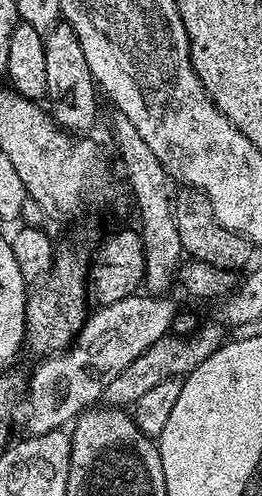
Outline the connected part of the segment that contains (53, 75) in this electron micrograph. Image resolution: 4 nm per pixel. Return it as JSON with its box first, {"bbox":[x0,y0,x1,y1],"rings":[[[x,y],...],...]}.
{"bbox":[44,24,99,136],"rings":[[[59,24],[45,35],[44,72],[48,76],[45,101],[49,106],[49,114],[55,121],[74,136],[82,136],[85,130],[94,126],[98,118],[99,91],[92,72],[88,68],[88,60],[84,60],[84,48],[80,48],[78,37],[72,27]]]}

